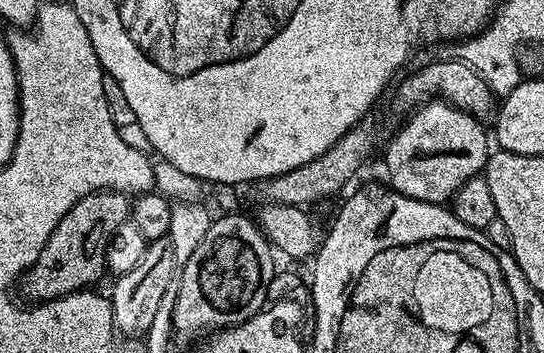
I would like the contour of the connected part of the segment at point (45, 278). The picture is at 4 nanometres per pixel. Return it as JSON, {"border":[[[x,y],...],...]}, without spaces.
{"border":[[[110,189],[81,197],[81,201],[57,221],[57,229],[53,229],[49,241],[45,241],[45,249],[41,249],[35,264],[23,272],[24,293],[31,301],[46,301],[94,288],[94,283],[108,274],[109,241],[120,225],[128,222],[132,206],[132,200],[124,192]]]}

